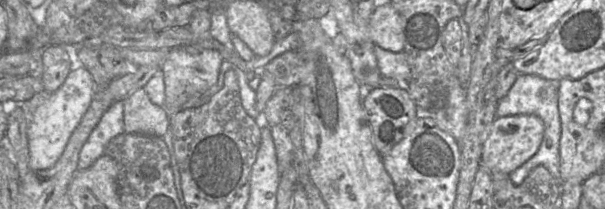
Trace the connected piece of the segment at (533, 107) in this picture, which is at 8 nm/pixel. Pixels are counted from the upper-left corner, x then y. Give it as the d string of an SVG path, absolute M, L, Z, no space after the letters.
M519 74L506 96L499 100L496 110L496 118L521 114L532 114L540 117L545 127L544 136L538 151L509 174L510 180L515 185L520 185L532 169L537 166L544 166L556 180L560 181L559 144L561 121L558 109L557 82L536 75Z

